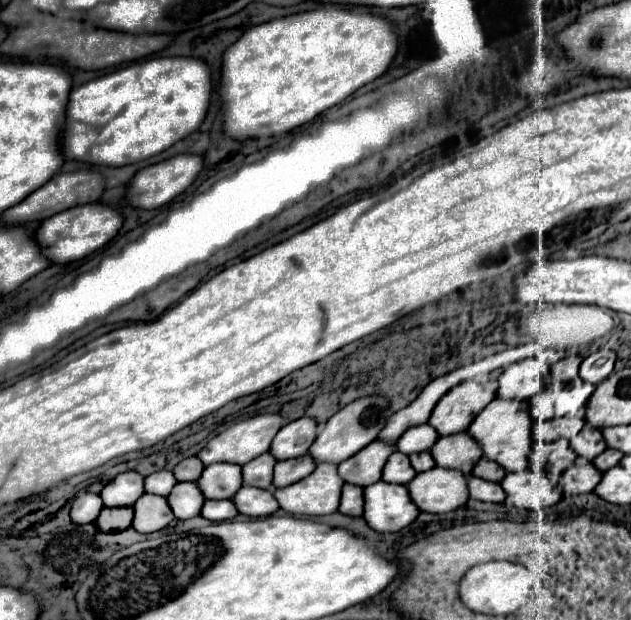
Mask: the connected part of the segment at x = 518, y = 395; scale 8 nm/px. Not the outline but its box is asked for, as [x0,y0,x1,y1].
[497,357,549,399]

